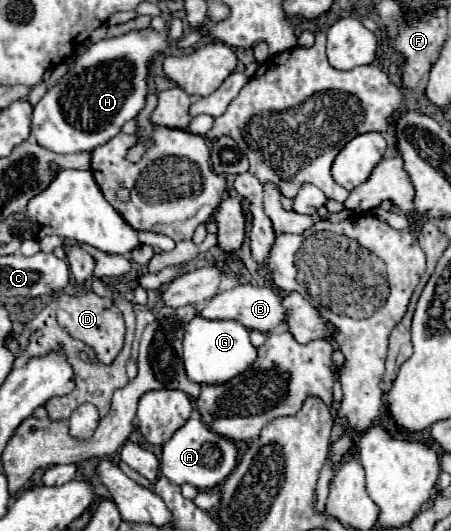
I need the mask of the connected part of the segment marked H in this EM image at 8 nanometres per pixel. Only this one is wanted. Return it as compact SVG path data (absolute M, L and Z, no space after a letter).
M169 28L165 32L143 30L129 32L119 38L105 38L91 44L85 50L85 54L77 58L75 66L37 102L33 118L33 136L37 144L51 152L89 152L97 144L105 144L105 140L111 140L121 130L121 126L143 108L147 94L145 78L149 74L149 64L159 52L163 52L169 46L167 34Z

